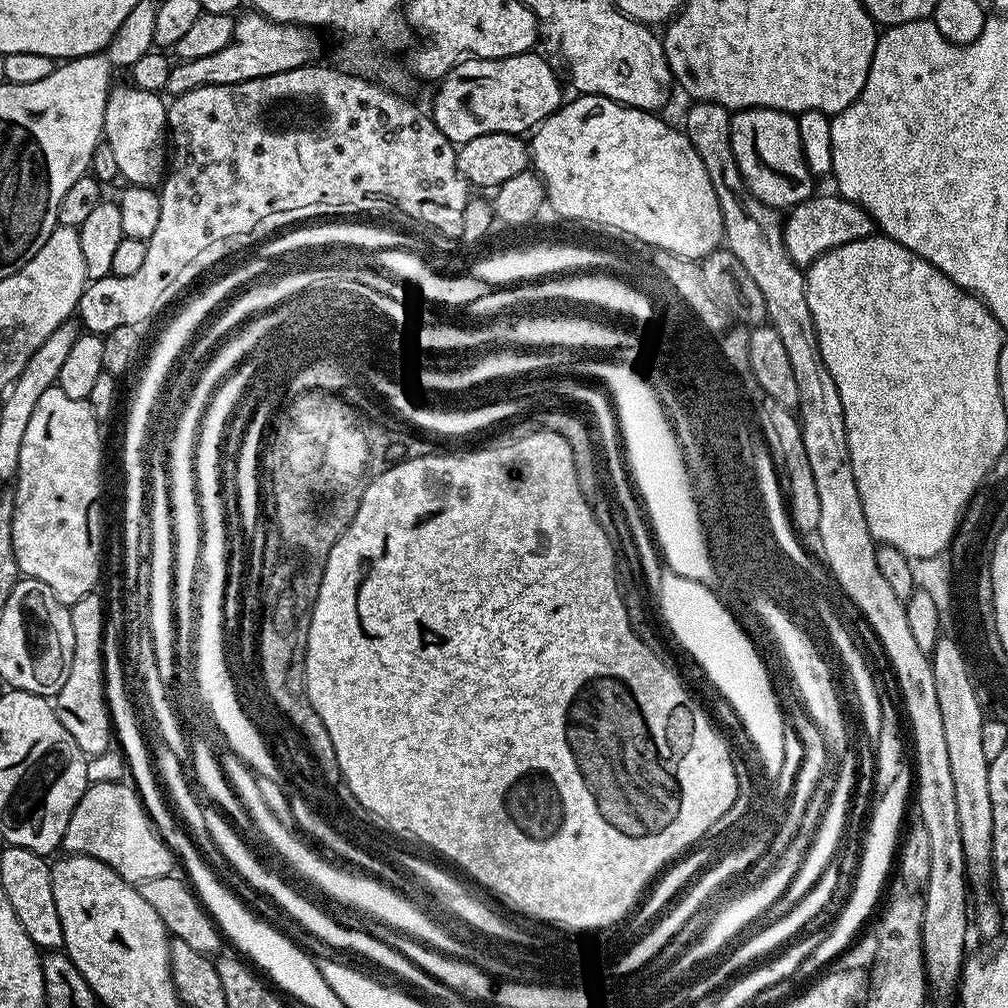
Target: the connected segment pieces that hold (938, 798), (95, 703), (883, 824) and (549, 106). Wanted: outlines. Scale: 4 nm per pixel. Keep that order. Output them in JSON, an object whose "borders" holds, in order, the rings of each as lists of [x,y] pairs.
{"borders":[[[[701,100],[691,105],[693,108],[684,116],[684,124],[682,123],[682,131],[687,136],[688,141],[694,146],[694,150],[698,150],[698,158],[702,158],[702,166],[706,166],[706,174],[710,174],[710,182],[714,186],[714,194],[718,194],[718,206],[722,210],[722,222],[724,223],[724,239],[729,252],[734,254],[734,258],[738,258],[738,262],[742,262],[742,266],[746,266],[750,278],[754,278],[758,290],[762,290],[762,298],[766,298],[766,314],[768,315],[767,323],[771,324],[774,330],[778,330],[778,338],[782,338],[783,348],[786,350],[788,358],[790,358],[791,369],[794,370],[795,385],[798,386],[798,419],[800,429],[802,430],[802,442],[806,446],[806,458],[810,458],[810,471],[814,473],[814,483],[818,490],[818,502],[822,502],[822,518],[818,518],[818,537],[820,536],[820,548],[824,551],[823,563],[826,565],[827,571],[840,583],[840,588],[856,603],[858,611],[864,615],[863,623],[872,628],[872,632],[878,639],[882,656],[892,663],[892,672],[896,675],[896,684],[900,687],[900,696],[904,699],[903,711],[908,711],[908,720],[912,723],[912,740],[916,743],[916,774],[914,772],[914,780],[920,789],[915,789],[914,798],[920,803],[920,816],[923,826],[926,828],[927,836],[930,837],[930,874],[928,884],[922,889],[922,899],[924,901],[924,913],[922,914],[922,922],[920,923],[920,933],[922,934],[922,946],[924,947],[924,974],[928,977],[928,987],[933,993],[936,992],[940,996],[944,996],[948,991],[953,991],[955,984],[960,979],[961,972],[964,971],[964,961],[966,959],[966,951],[964,947],[968,944],[968,928],[970,932],[970,892],[968,896],[968,888],[970,889],[970,881],[968,871],[966,870],[966,862],[964,861],[964,851],[962,850],[962,830],[958,826],[958,802],[954,802],[954,778],[950,774],[950,757],[946,755],[946,734],[942,731],[942,710],[938,710],[938,690],[934,690],[934,674],[932,673],[932,662],[929,653],[923,652],[916,643],[916,639],[911,634],[910,622],[906,622],[906,604],[905,601],[898,599],[894,594],[894,590],[890,588],[886,579],[882,578],[879,573],[878,563],[875,562],[877,541],[873,540],[870,530],[866,526],[866,514],[862,510],[862,500],[858,498],[858,482],[854,482],[854,466],[850,462],[850,446],[848,445],[848,435],[846,434],[846,418],[842,410],[842,398],[838,394],[838,386],[834,386],[834,378],[830,378],[830,370],[826,370],[826,362],[822,362],[822,354],[818,346],[818,338],[816,337],[816,327],[814,326],[814,318],[810,314],[810,306],[806,306],[806,286],[804,285],[805,273],[802,271],[801,265],[796,264],[790,258],[790,254],[784,245],[784,225],[782,216],[777,209],[766,206],[758,198],[754,198],[754,194],[746,186],[746,182],[742,178],[742,174],[738,170],[738,162],[734,158],[734,150],[730,142],[730,126],[732,125],[732,117],[729,109],[723,108],[721,104],[714,102],[706,102]]],[[[99,595],[83,596],[70,605],[70,626],[74,626],[74,658],[70,658],[70,674],[62,682],[62,690],[54,697],[54,707],[70,738],[78,742],[84,755],[102,755],[114,744],[114,725],[108,710],[104,682],[104,628],[106,604]]],[[[902,768],[898,769],[896,772],[893,771],[888,781],[883,785],[882,794],[875,802],[873,810],[872,808],[870,810],[866,826],[866,833],[868,832],[868,834],[866,840],[863,839],[858,856],[857,872],[855,874],[852,891],[843,906],[839,909],[839,912],[841,912],[832,930],[828,930],[825,933],[822,942],[820,942],[816,949],[810,953],[805,962],[801,965],[799,973],[802,976],[810,975],[830,961],[833,963],[842,952],[853,943],[854,937],[863,929],[861,926],[875,908],[891,866],[893,869],[900,842],[900,824],[904,814],[904,804],[907,794],[909,797],[911,786],[911,777],[909,773],[907,776],[905,770]]],[[[539,51],[523,52],[497,60],[465,58],[439,81],[436,101],[430,107],[433,122],[457,146],[482,134],[515,132],[528,134],[560,108],[560,80],[539,56]]]]}

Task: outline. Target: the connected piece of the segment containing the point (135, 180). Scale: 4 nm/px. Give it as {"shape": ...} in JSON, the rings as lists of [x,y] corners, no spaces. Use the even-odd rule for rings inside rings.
{"shape":[[[116,86],[110,93],[110,114],[104,117],[103,139],[110,150],[114,150],[120,176],[126,178],[128,184],[156,188],[166,175],[168,109],[160,99],[155,92],[144,92],[131,86]]]}

